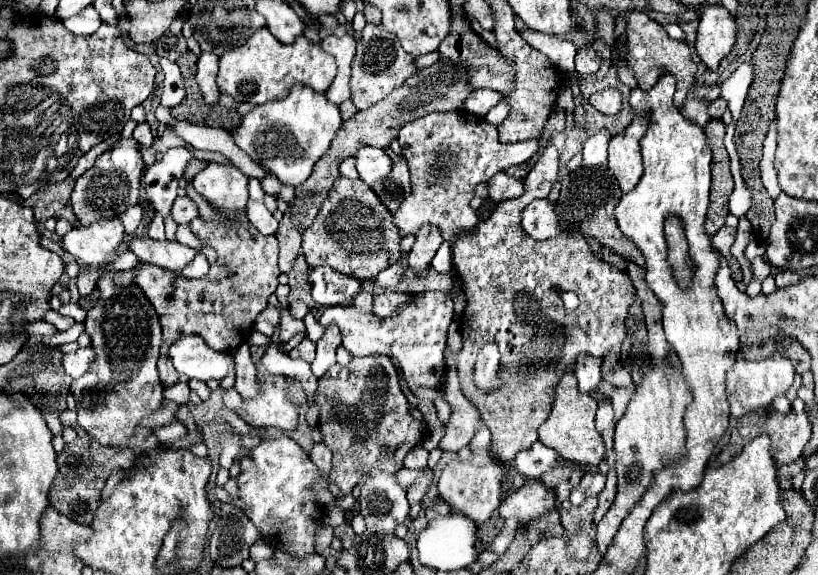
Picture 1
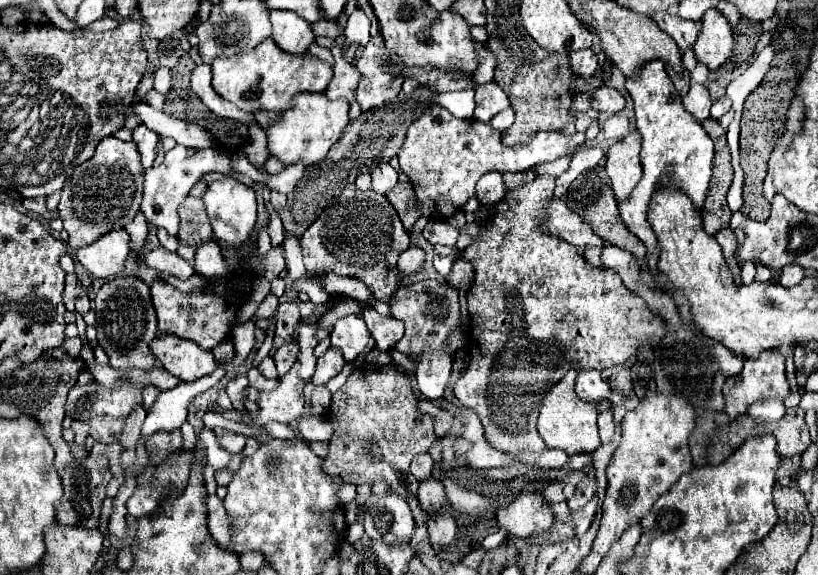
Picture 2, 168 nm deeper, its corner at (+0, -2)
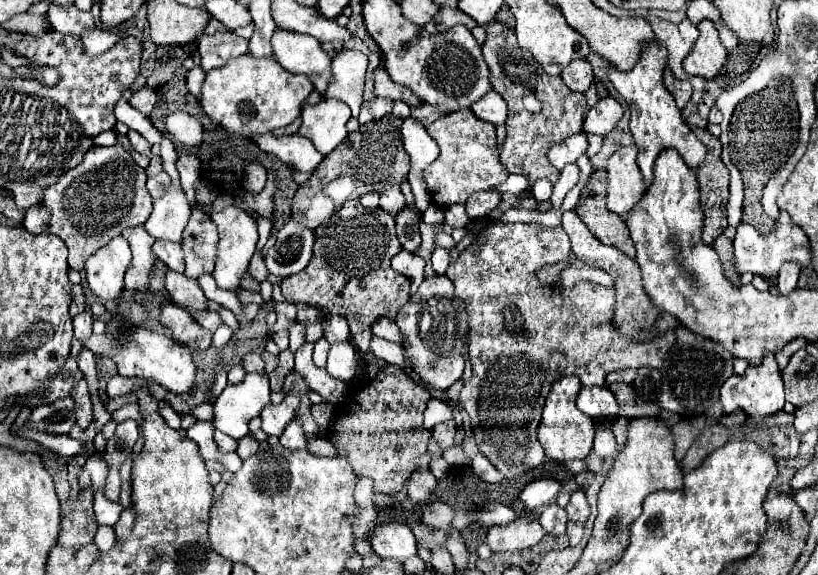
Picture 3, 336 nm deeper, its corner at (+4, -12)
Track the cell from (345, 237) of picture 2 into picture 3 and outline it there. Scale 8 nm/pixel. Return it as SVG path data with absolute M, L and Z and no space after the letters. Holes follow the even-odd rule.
M349 200L337 214L333 214L333 218L329 218L329 222L323 222L321 226L315 228L313 256L299 274L293 274L283 280L283 284L281 284L283 296L289 302L313 304L319 310L323 310L325 316L339 314L341 310L349 310L351 314L359 316L369 326L381 316L395 318L395 314L409 300L409 280L405 276L397 274L389 264L397 252L401 252L401 244L395 234L393 216L381 208L365 210L359 200Z

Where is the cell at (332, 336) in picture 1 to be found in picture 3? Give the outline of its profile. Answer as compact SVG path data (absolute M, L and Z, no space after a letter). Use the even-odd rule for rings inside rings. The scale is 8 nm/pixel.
M305 342L295 353L294 369L305 378L313 392L319 392L325 398L325 402L329 404L341 402L347 390L345 382L333 378L325 368L317 368L311 361L311 356L308 356L310 355L308 349L313 349L313 344Z

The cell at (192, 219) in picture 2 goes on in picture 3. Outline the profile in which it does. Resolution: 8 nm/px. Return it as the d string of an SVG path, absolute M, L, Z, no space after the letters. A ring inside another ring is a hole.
M193 208L191 220L183 230L181 244L183 244L183 258L185 258L183 274L187 278L197 278L199 274L213 272L217 228L201 208Z

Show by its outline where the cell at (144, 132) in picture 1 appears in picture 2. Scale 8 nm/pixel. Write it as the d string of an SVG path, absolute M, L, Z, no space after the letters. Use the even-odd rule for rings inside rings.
M139 124L135 130L133 130L133 142L137 144L139 152L141 152L141 162L143 162L143 168L151 168L153 166L153 160L157 156L157 134L153 130L149 130L145 124Z

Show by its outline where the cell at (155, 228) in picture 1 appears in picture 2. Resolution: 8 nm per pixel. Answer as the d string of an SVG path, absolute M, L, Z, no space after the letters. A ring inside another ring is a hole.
M159 228L159 230L157 230L157 236L159 236L159 242L161 242L161 246L163 246L165 250L169 250L169 252L175 252L175 250L177 250L177 246L179 246L179 238L177 238L177 236L167 234L165 228Z

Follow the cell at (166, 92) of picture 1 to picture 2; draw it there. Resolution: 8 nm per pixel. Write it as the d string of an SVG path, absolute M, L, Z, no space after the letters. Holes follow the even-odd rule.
M159 68L155 70L155 90L165 94L171 88L171 70L169 68Z

